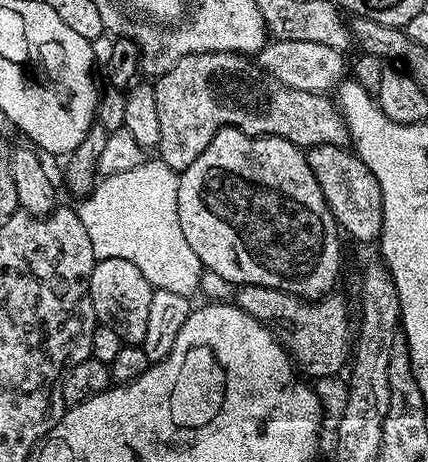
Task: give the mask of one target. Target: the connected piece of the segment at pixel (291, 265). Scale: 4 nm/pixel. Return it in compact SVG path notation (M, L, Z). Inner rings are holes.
M221 129L207 143L207 151L191 163L191 167L180 170L177 182L177 210L179 211L179 227L183 227L183 236L187 243L191 243L191 251L199 255L202 266L206 270L221 276L234 287L242 285L262 285L263 287L275 287L284 293L290 293L296 297L304 297L307 301L315 301L318 297L326 296L334 292L337 276L341 273L341 241L337 238L339 226L327 203L323 199L323 191L319 191L319 183L309 166L309 158L303 152L302 146L293 145L282 137L248 137L238 129Z

